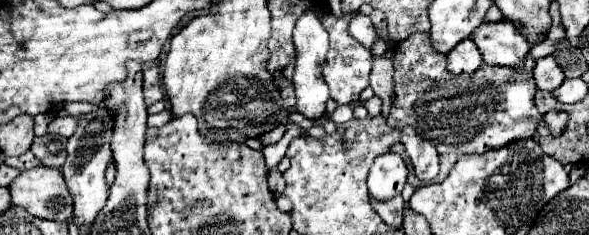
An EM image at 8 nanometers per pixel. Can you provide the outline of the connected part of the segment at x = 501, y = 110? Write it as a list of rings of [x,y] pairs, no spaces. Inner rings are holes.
[[[416,33],[394,47],[392,61],[394,103],[386,123],[396,129],[412,125],[420,137],[438,149],[440,175],[434,181],[442,181],[460,155],[482,155],[488,149],[530,139],[544,121],[534,105],[536,83],[532,77],[534,59],[530,55],[522,69],[482,65],[470,75],[452,75],[446,71],[446,55],[434,51],[430,35]]]

